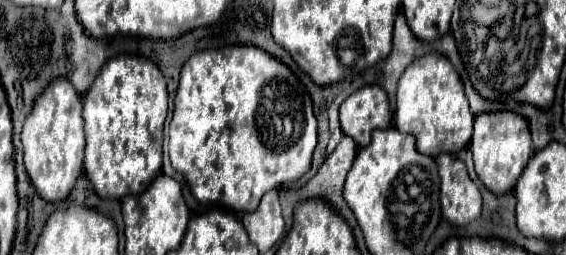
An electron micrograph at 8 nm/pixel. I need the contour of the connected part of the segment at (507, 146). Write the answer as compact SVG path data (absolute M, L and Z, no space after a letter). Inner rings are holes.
M505 111L477 115L473 137L471 137L471 153L473 153L473 161L475 161L475 171L491 193L505 195L505 193L513 191L519 175L523 173L527 161L533 155L527 121L521 115L505 113Z

